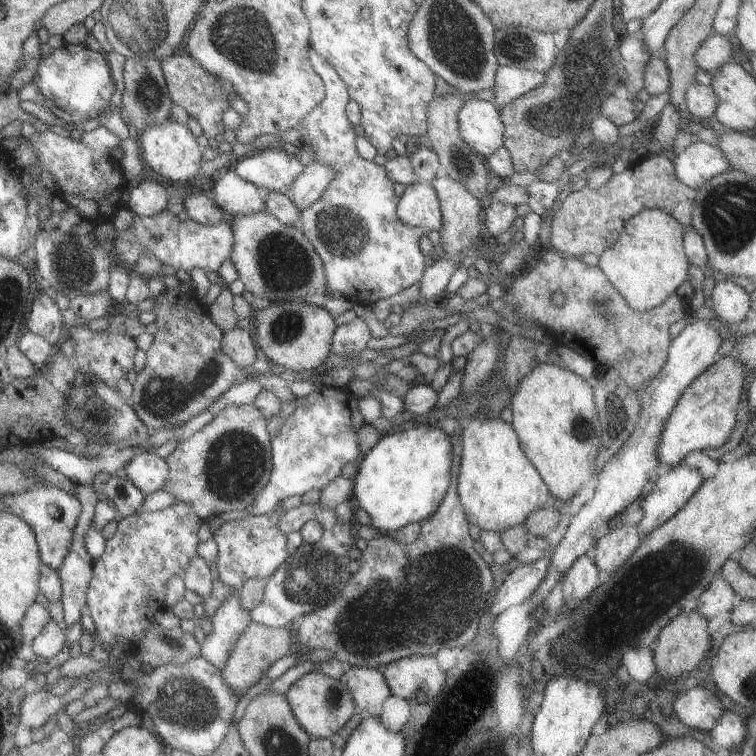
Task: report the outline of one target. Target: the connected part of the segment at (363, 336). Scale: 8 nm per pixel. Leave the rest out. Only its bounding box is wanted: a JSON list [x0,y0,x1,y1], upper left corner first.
[330,317,371,359]

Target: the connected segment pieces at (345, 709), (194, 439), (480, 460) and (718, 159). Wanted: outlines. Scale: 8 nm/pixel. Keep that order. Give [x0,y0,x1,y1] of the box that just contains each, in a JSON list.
[[283,670,357,739],[161,405,272,520],[456,417,550,534],[669,140,731,189]]

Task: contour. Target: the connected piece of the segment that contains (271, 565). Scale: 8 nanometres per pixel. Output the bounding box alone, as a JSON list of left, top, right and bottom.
[212,507,288,593]

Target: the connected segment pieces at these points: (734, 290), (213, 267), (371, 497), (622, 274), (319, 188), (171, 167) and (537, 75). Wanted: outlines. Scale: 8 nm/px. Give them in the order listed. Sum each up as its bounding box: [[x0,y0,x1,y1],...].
[[709,279,750,325],[110,211,233,272],[348,423,452,534],[597,209,688,311],[284,161,336,212],[136,118,203,182],[491,65,545,109]]

